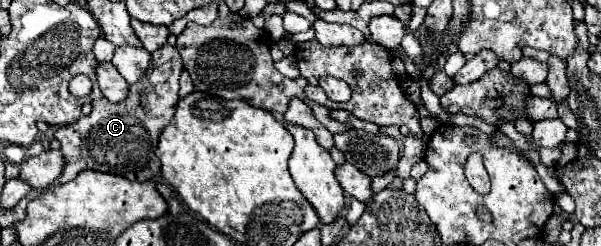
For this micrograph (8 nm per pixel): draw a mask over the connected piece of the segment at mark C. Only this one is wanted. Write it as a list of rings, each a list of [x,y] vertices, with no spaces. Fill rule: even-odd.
[[[164,43],[164,47],[152,53],[152,61],[144,77],[130,85],[128,99],[124,103],[108,103],[100,97],[92,101],[92,113],[80,117],[76,123],[60,127],[56,139],[62,145],[66,157],[66,167],[54,185],[72,181],[80,171],[94,169],[104,173],[122,175],[130,181],[148,181],[160,171],[160,161],[154,155],[160,131],[170,123],[178,101],[178,77],[184,69],[184,61],[174,45]]]

